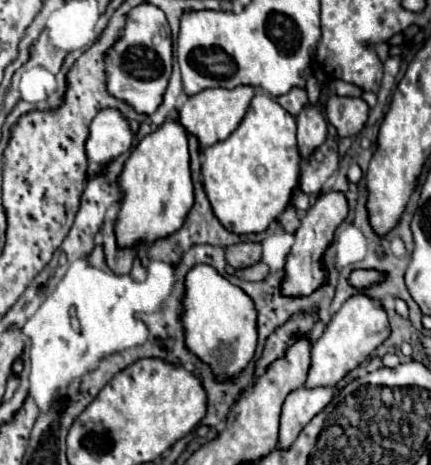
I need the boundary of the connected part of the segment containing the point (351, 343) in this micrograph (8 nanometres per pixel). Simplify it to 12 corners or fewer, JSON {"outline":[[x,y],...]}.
{"outline":[[363,292],[313,344],[305,384],[335,386],[389,336]]}

